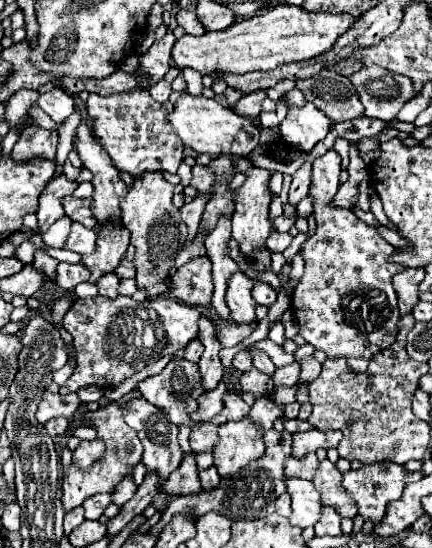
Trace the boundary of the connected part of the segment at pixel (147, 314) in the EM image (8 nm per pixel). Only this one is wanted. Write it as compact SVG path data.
M103 296L75 300L63 318L63 328L73 336L77 368L59 392L77 392L81 386L119 386L147 364L175 354L179 348L195 340L199 334L199 318L199 310L165 296L143 302L135 302L129 296L117 296L115 300Z

